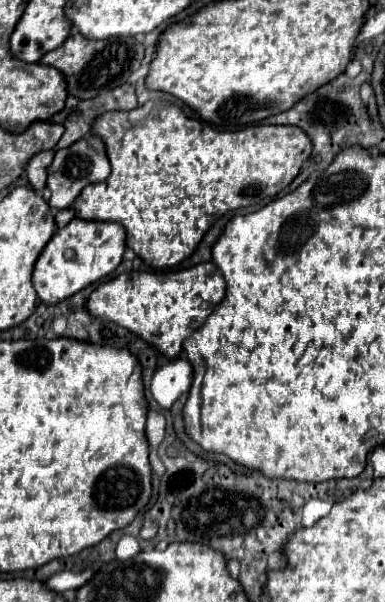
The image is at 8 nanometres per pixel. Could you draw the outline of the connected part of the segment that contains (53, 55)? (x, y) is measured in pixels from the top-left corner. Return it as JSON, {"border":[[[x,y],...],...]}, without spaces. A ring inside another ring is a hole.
{"border":[[[73,32],[63,46],[57,50],[47,52],[41,62],[47,66],[53,66],[63,72],[67,80],[69,94],[85,100],[95,98],[103,90],[113,90],[127,82],[127,78],[141,68],[141,62],[145,58],[145,46],[135,36],[119,36],[119,38],[105,38],[105,40],[87,40],[79,32]]]}

